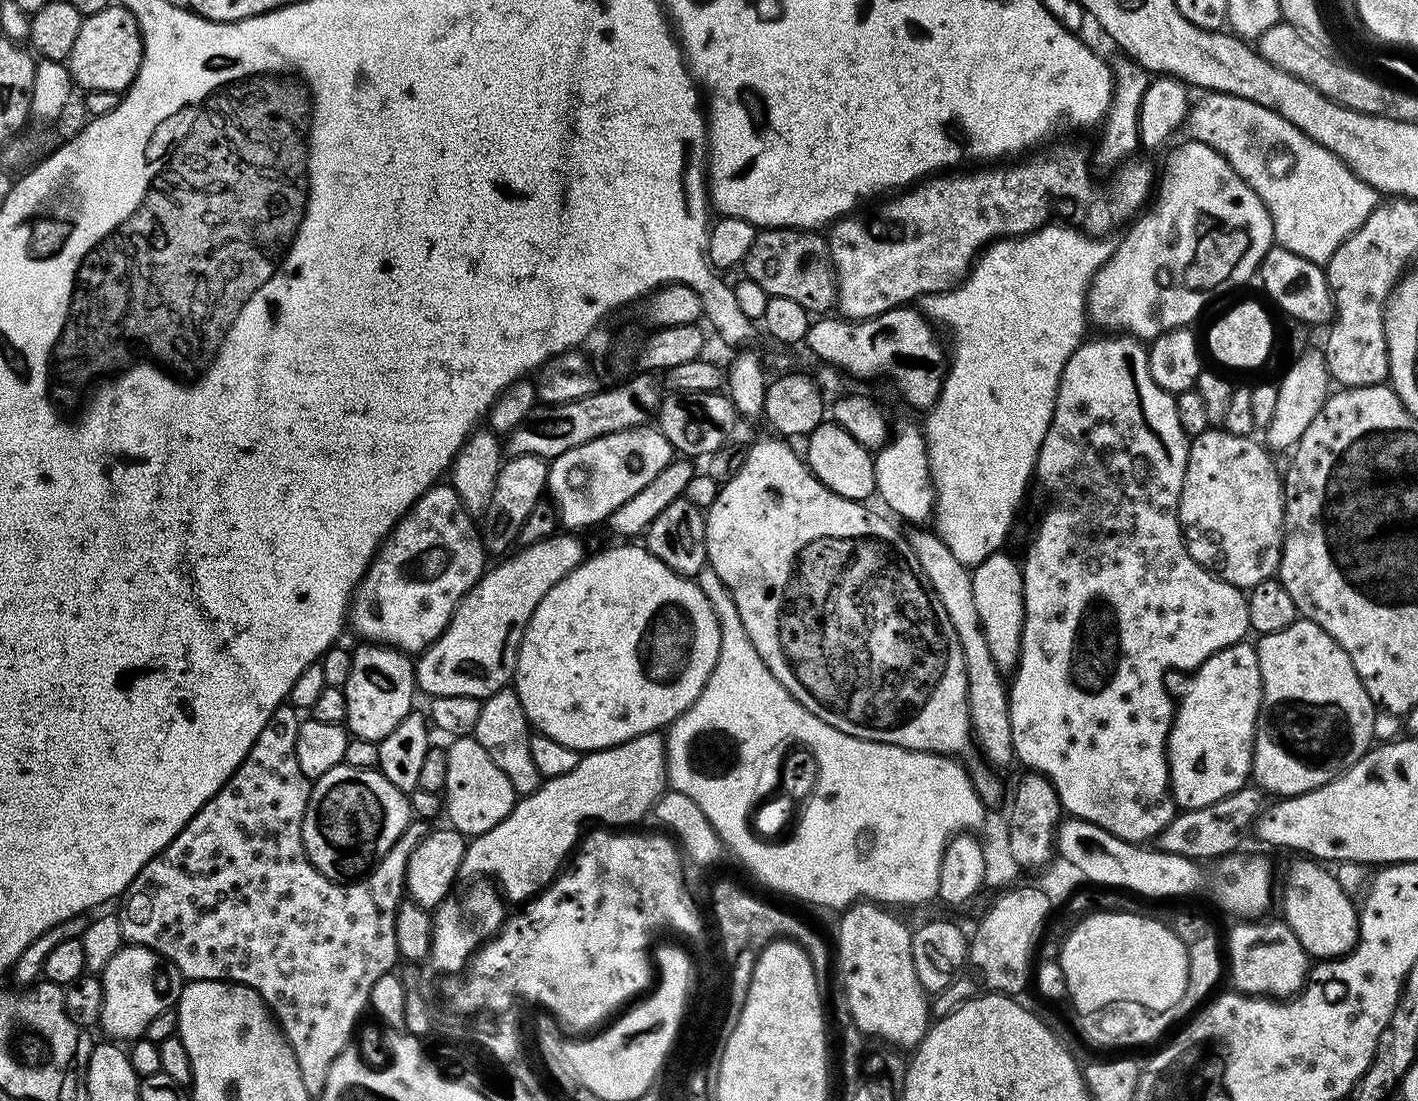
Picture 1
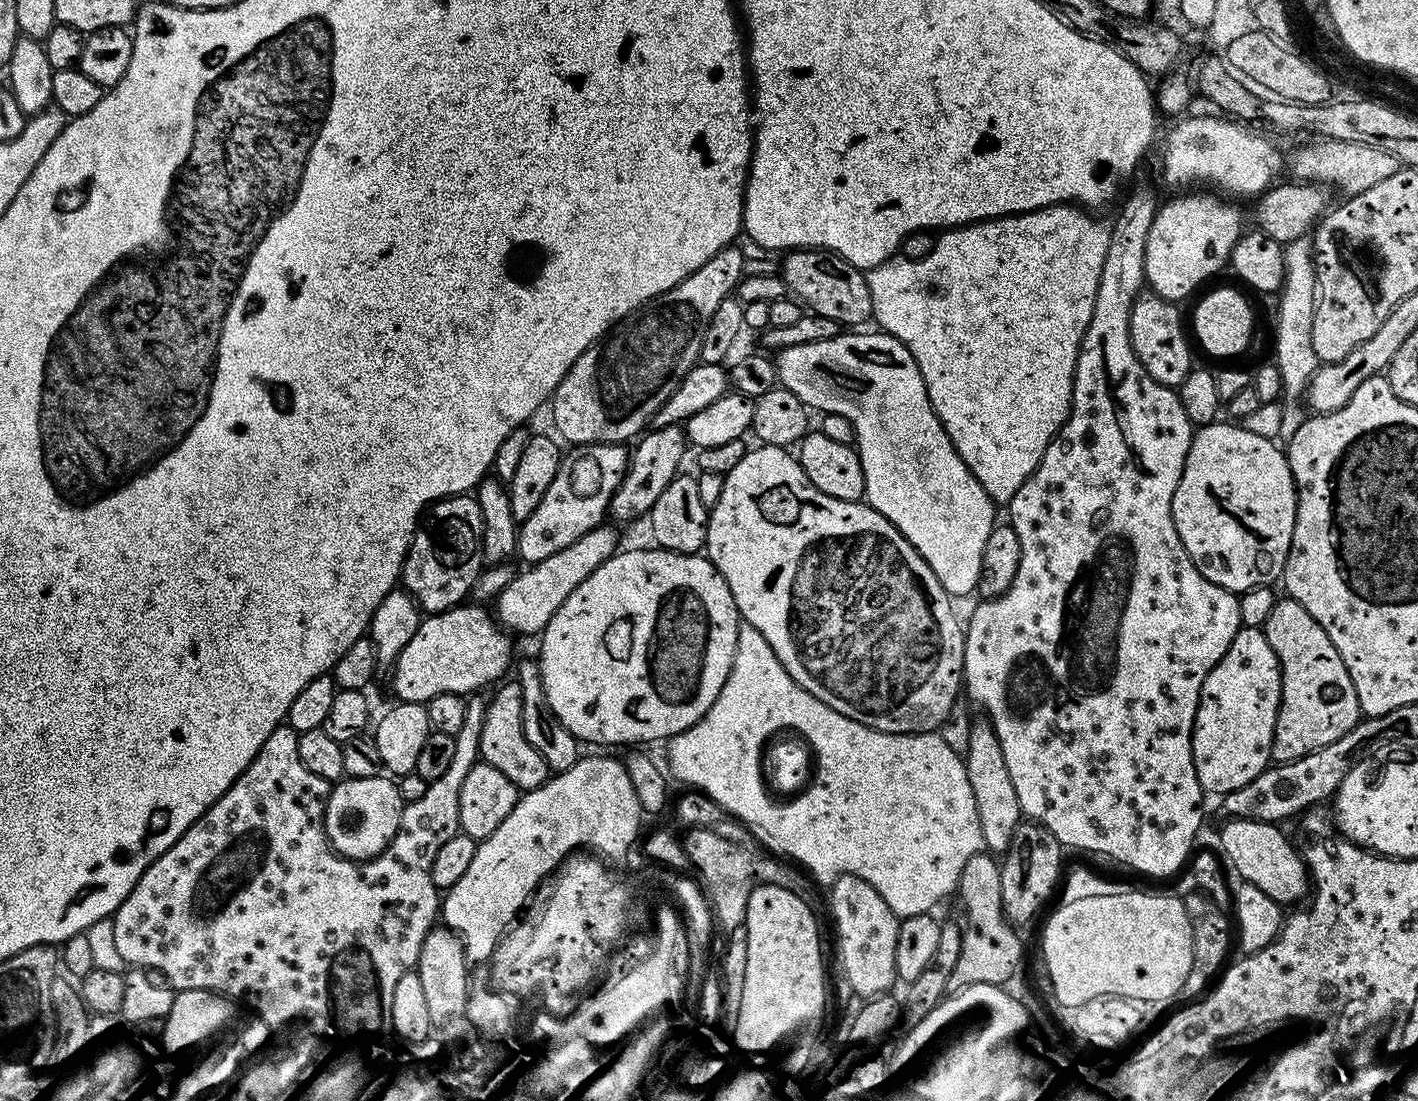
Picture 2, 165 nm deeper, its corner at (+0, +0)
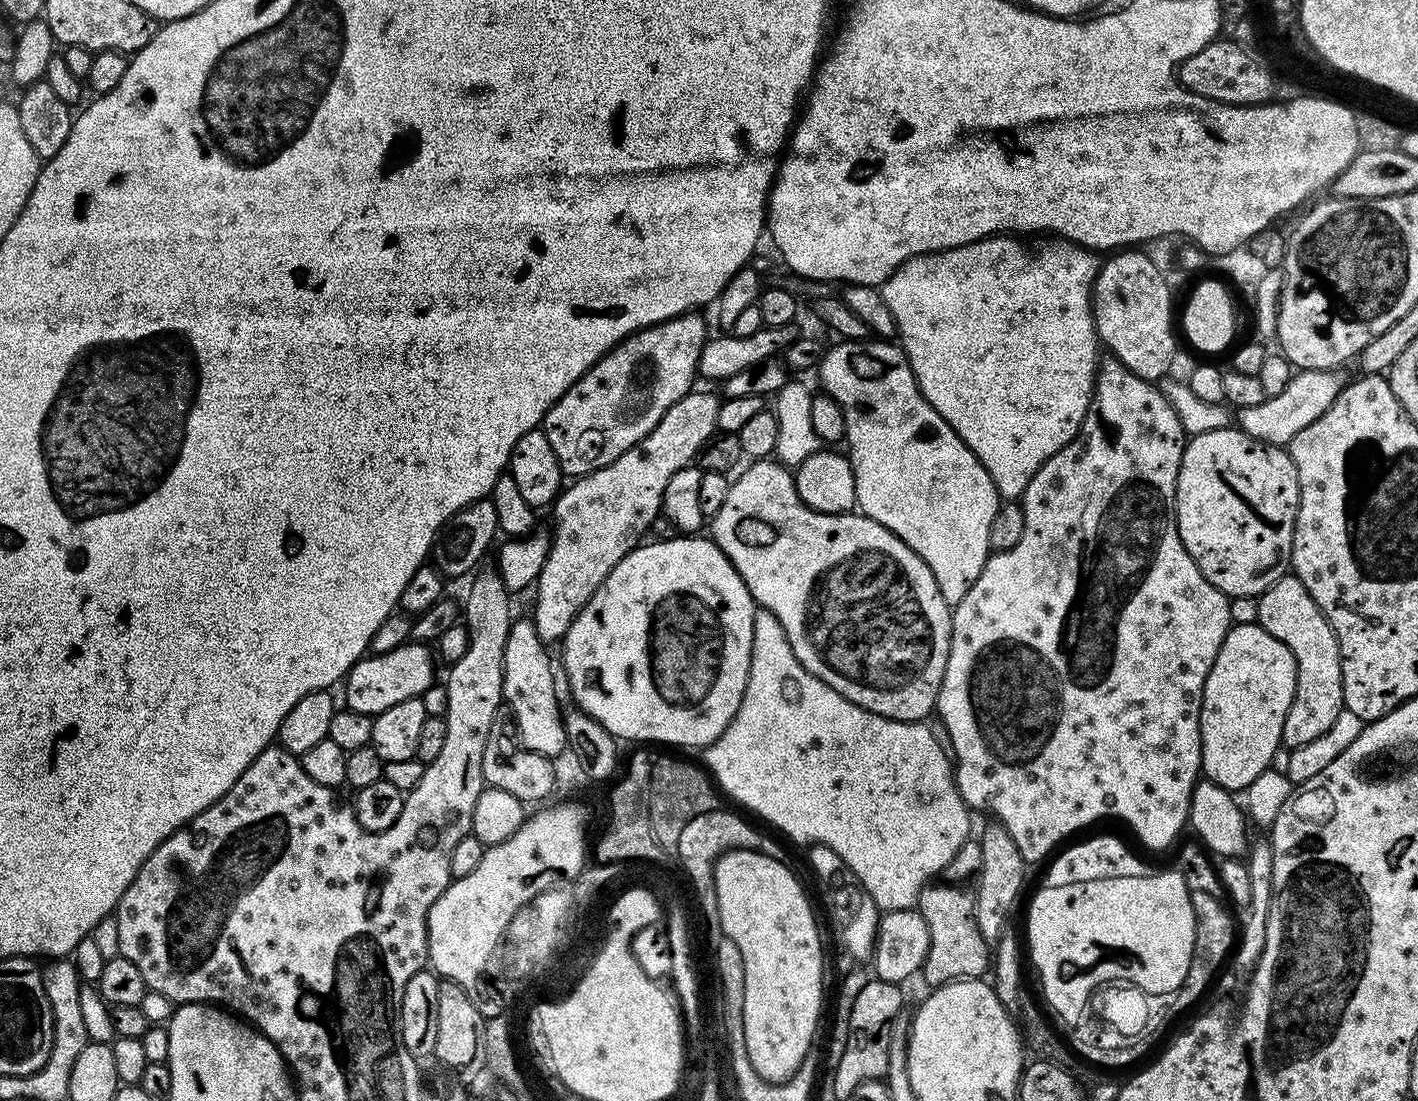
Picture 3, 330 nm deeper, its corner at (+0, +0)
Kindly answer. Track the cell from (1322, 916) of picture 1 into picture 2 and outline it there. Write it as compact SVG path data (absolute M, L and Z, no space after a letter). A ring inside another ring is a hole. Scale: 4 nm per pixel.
M1234 819L1224 823L1228 824L1220 828L1219 851L1230 868L1232 863L1233 870L1240 875L1239 879L1243 883L1258 886L1258 890L1270 894L1270 898L1274 898L1274 902L1282 906L1295 905L1309 895L1308 865L1304 863L1303 855L1297 849L1296 852L1292 849L1291 842L1279 832L1281 829L1277 825ZM1295 900L1300 901L1295 902Z

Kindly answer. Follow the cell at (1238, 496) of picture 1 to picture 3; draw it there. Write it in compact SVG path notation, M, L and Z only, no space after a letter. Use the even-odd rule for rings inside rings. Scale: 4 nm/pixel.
M1236 426L1210 430L1185 443L1176 483L1176 529L1198 570L1225 596L1259 597L1289 571L1299 508L1298 474L1283 447L1263 444Z

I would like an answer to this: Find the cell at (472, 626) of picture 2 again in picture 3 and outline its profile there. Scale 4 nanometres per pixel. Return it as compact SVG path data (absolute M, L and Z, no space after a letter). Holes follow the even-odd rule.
M405 642L398 646L398 650L390 650L390 654L365 655L356 661L342 681L343 703L358 714L374 718L382 714L382 710L398 706L398 702L423 697L425 690L432 687L437 679L435 663L433 649L424 642Z

